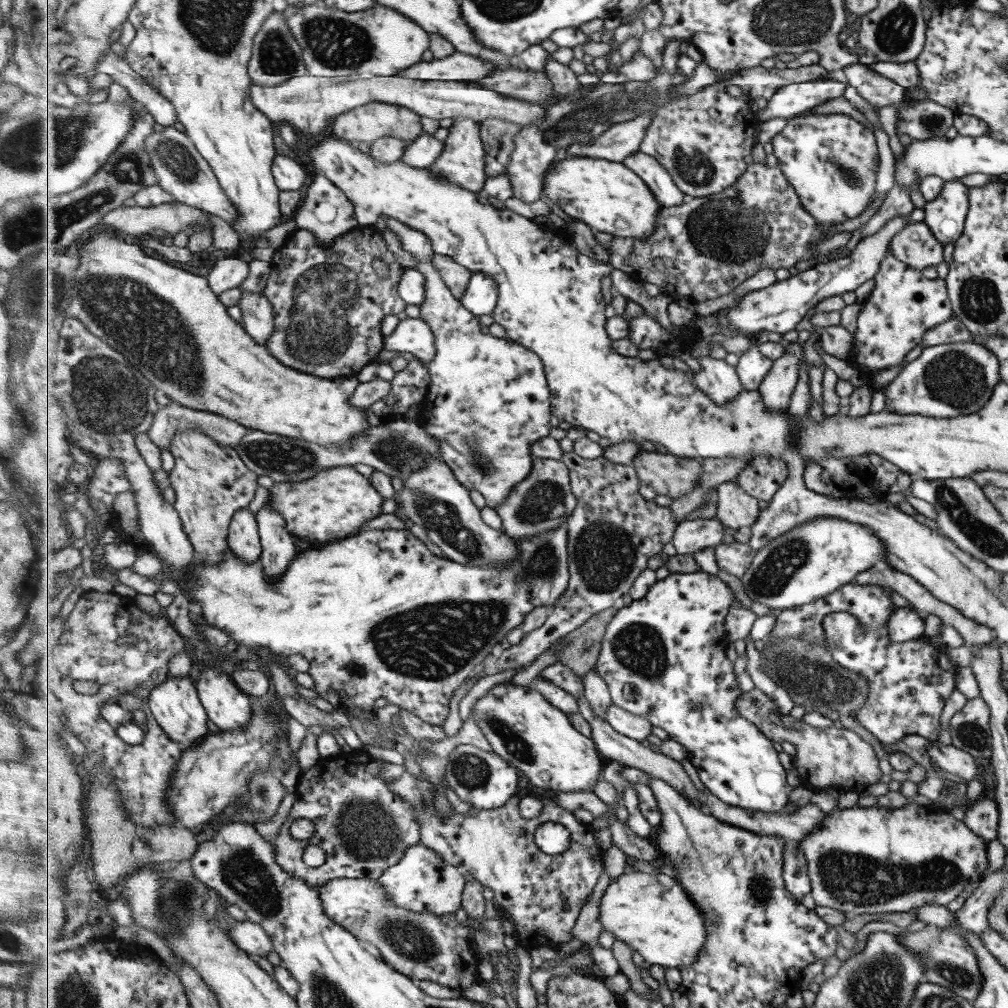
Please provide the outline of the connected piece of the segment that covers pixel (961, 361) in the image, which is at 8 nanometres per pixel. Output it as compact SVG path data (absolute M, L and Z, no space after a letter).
M973 343L945 344L945 346L931 346L924 348L929 354L929 358L925 360L929 366L929 374L923 376L923 354L919 354L919 358L915 358L913 362L901 368L901 371L884 386L885 391L885 409L893 414L919 414L933 418L951 418L959 414L967 414L975 412L988 401L991 395L991 389L999 381L999 364L995 356L988 352L983 346Z

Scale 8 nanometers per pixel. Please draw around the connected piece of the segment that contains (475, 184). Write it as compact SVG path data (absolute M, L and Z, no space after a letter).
M458 118L449 128L449 134L444 140L444 150L439 158L432 164L431 170L435 173L447 176L457 182L457 185L473 192L483 192L488 181L487 158L488 152L485 151L484 140L482 139L481 121L471 118Z

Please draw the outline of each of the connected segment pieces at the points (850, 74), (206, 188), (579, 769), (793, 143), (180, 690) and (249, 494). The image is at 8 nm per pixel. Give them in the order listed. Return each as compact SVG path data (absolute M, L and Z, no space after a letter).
M849 64L842 70L848 85L858 93L858 97L874 108L901 105L905 90L870 70L867 65Z
M166 127L164 130L154 132L152 136L147 136L145 147L151 157L153 170L159 178L158 185L163 190L167 190L178 203L216 215L229 224L236 222L240 212L230 202L213 167L205 157L201 156L200 151L185 132L179 132L177 128Z
M498 684L475 702L472 714L493 750L517 767L535 787L564 793L592 792L603 779L608 762L601 756L596 742L577 730L565 711L553 706L531 686Z
M816 114L789 119L786 127L771 140L778 165L785 171L804 204L805 211L821 226L836 225L857 217L874 194L878 166L876 143L871 130L843 114Z
M170 675L166 682L152 691L147 702L152 714L159 721L161 727L165 729L165 733L173 741L179 743L183 750L197 745L199 741L203 741L205 737L209 736L207 720L210 718L204 704L201 703L199 691L197 686L193 684L190 675L179 677Z
M179 429L179 433L171 443L171 453L175 458L175 465L169 473L176 497L174 505L179 511L189 538L192 539L198 559L214 566L224 558L225 554L231 553L228 544L230 525L235 513L243 507L247 508L253 502L255 492L259 488L257 482L259 475L245 464L237 448L223 446L199 429Z

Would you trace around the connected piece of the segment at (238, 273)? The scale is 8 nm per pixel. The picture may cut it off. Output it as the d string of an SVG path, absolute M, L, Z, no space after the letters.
M228 254L217 261L208 274L210 286L219 295L231 288L240 287L250 273L250 260L235 254Z

